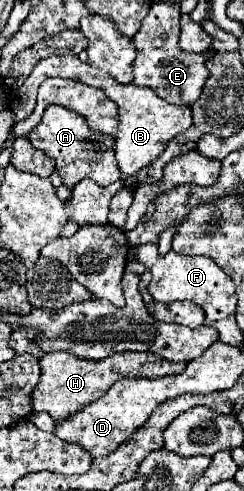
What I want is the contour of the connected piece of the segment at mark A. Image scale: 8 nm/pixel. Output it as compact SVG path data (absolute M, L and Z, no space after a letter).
M51 104L45 110L39 126L35 126L27 138L33 144L33 148L39 148L55 158L57 170L63 176L65 186L75 186L83 178L93 178L97 184L107 186L121 178L121 172L115 162L115 154L113 154L115 140L111 136L103 136L95 132L95 142L93 142L93 132L89 130L87 122L79 114L63 106Z

